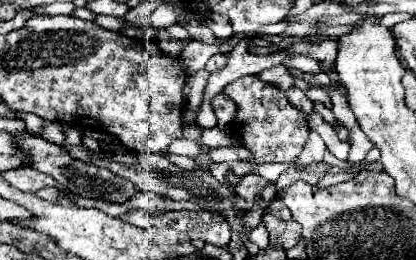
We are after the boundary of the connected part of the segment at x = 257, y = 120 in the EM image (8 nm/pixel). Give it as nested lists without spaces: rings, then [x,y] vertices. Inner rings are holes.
[[[257,76],[237,78],[231,84],[227,84],[223,92],[237,104],[233,128],[243,146],[251,152],[251,158],[247,160],[251,166],[297,160],[307,142],[307,120],[301,110],[289,104],[285,92],[259,80]]]

